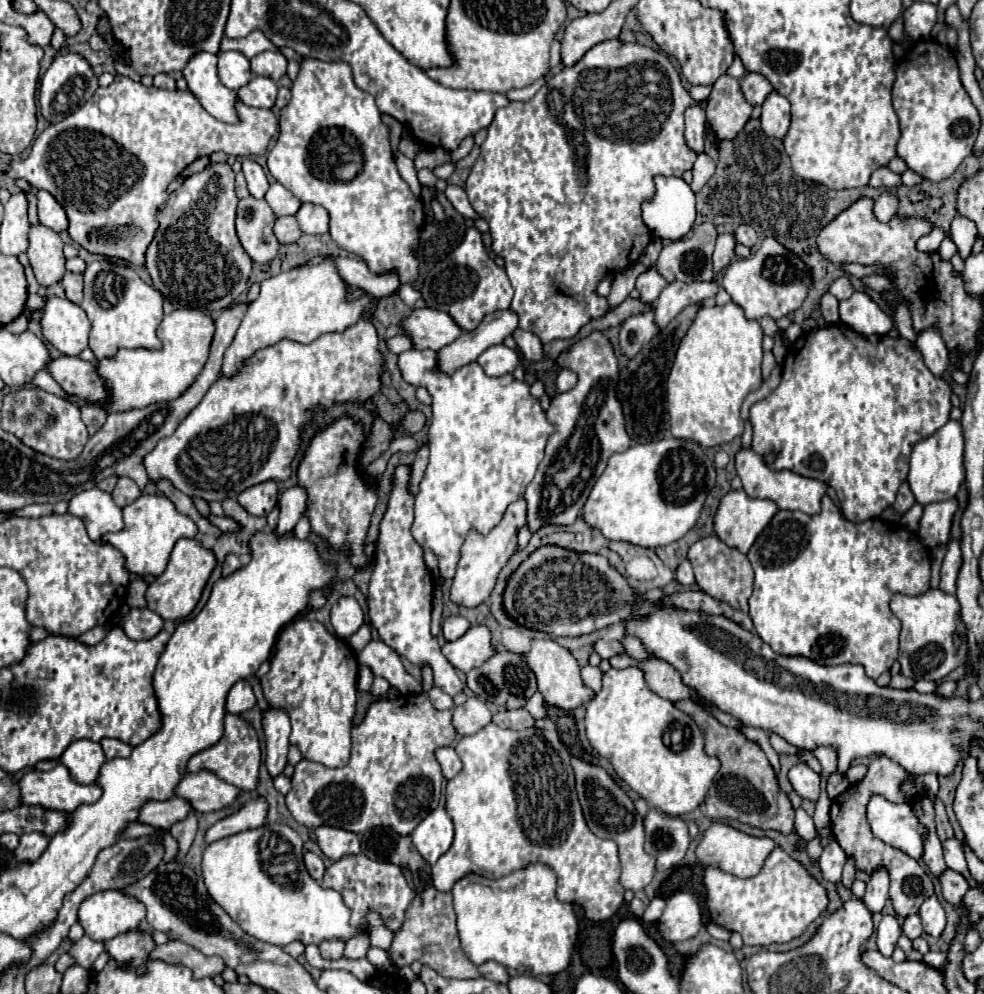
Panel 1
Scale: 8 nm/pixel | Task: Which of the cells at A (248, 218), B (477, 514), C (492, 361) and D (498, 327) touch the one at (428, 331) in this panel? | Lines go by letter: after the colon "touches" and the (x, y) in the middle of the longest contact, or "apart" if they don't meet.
A: apart
B: touches (426, 348)
C: apart
D: touches (451, 342)

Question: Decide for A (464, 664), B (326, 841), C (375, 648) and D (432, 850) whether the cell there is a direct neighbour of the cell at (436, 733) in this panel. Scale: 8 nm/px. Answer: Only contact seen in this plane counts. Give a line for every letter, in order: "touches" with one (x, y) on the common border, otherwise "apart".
A: apart
B: touches (337, 827)
C: touches (411, 694)
D: touches (423, 818)

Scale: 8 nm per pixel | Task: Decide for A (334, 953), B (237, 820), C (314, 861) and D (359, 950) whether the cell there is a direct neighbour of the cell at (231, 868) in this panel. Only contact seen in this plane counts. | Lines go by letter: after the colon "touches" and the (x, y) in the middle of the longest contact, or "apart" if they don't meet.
A: touches (333, 940)
B: touches (237, 833)
C: touches (307, 870)
D: touches (355, 936)

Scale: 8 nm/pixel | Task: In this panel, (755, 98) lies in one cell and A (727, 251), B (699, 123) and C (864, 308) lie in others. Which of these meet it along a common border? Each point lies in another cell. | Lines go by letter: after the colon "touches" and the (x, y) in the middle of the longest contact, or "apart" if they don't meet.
A: apart
B: apart
C: apart

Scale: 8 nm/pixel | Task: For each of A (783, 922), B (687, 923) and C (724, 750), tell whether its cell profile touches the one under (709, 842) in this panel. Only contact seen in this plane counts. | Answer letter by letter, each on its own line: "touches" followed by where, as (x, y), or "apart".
A: touches (736, 875)
B: apart
C: touches (718, 819)

